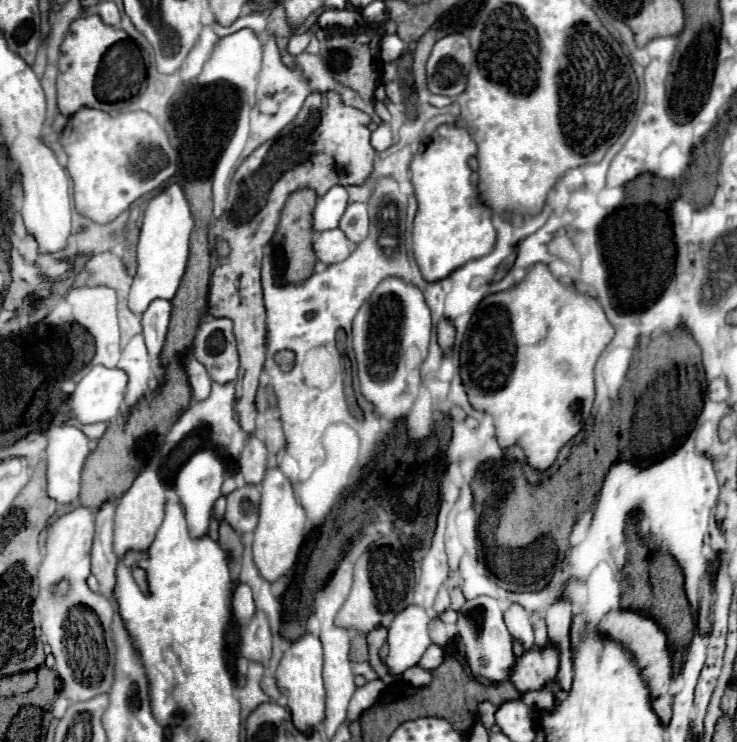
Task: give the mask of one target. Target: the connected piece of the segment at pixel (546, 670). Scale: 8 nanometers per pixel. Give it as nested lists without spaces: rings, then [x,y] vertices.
[[[547,642],[545,646],[533,646],[517,658],[515,668],[509,676],[509,682],[517,688],[519,694],[529,690],[555,688],[559,672],[559,648]]]

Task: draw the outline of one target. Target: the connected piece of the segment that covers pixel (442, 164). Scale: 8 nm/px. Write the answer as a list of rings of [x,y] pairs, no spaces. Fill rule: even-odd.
[[[441,124],[433,134],[431,142],[425,146],[423,154],[417,154],[411,162],[411,184],[415,188],[417,198],[417,216],[413,226],[413,254],[417,258],[417,264],[421,268],[421,274],[425,280],[435,282],[445,276],[449,276],[455,268],[463,266],[465,262],[473,258],[481,258],[489,254],[495,246],[495,226],[491,222],[493,212],[491,208],[481,200],[479,192],[471,184],[471,166],[469,160],[477,154],[477,144],[471,138],[469,130],[463,126],[453,124]]]

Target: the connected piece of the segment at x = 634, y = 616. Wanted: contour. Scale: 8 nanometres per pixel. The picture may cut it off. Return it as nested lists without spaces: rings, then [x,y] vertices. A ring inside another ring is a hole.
[[[611,610],[605,614],[605,618],[599,622],[599,632],[607,634],[613,640],[619,640],[627,650],[633,652],[637,664],[641,666],[641,672],[647,680],[649,692],[651,692],[651,704],[655,714],[659,716],[659,720],[663,722],[663,726],[671,720],[671,700],[669,698],[669,682],[673,676],[673,666],[671,666],[671,654],[667,648],[667,634],[663,632],[663,628],[659,628],[659,624],[637,610]]]

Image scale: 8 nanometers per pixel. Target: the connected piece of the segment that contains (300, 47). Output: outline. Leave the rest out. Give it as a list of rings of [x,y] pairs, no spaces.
[[[315,26],[309,30],[309,32],[305,32],[305,34],[295,34],[295,36],[291,36],[291,40],[289,40],[289,46],[287,46],[287,50],[289,50],[289,54],[291,56],[297,56],[297,54],[301,54],[305,48],[307,48],[307,44],[309,44],[309,38],[311,38],[311,34],[315,32]]]

